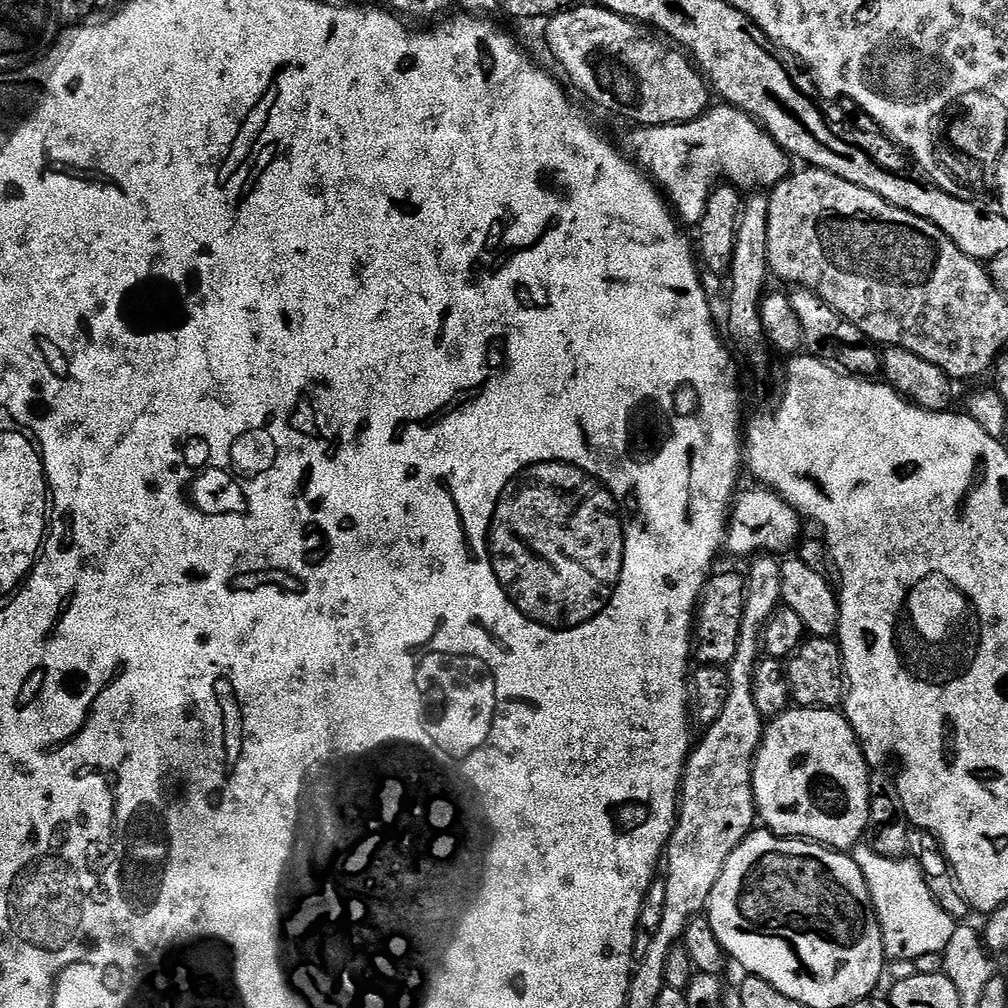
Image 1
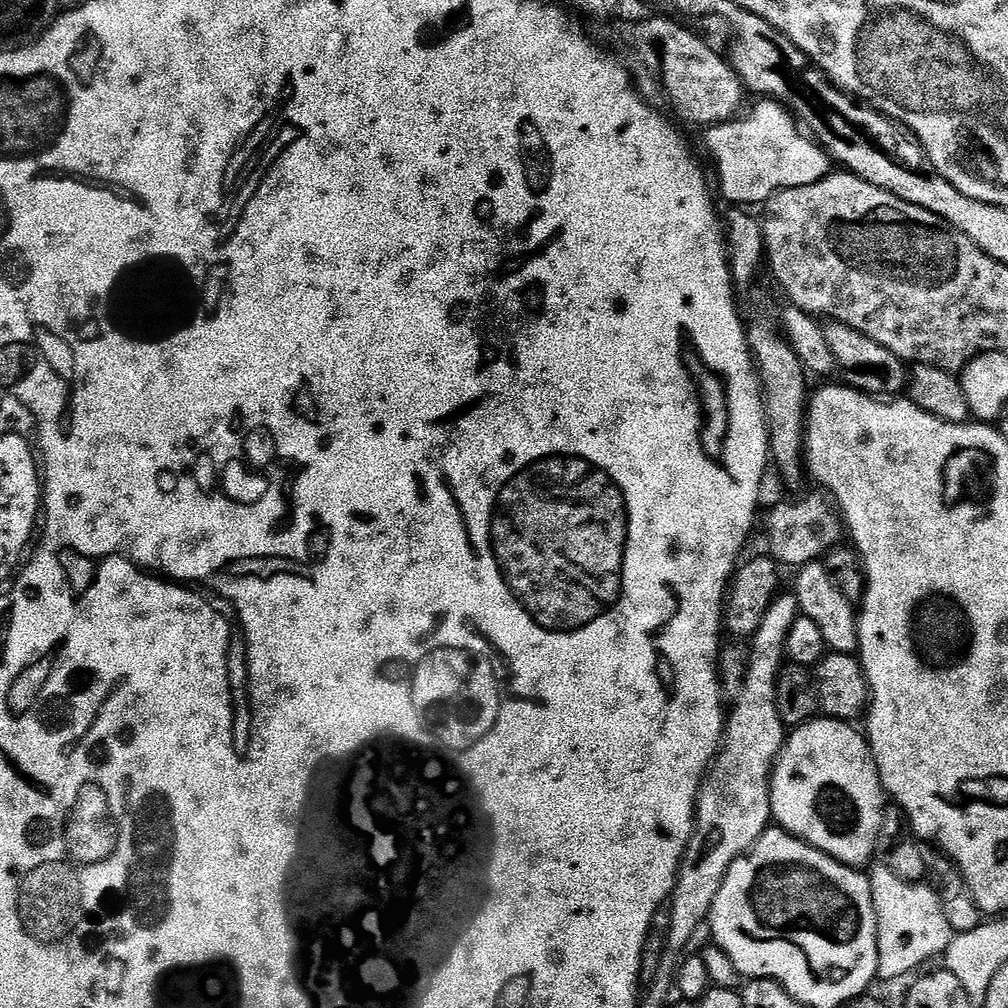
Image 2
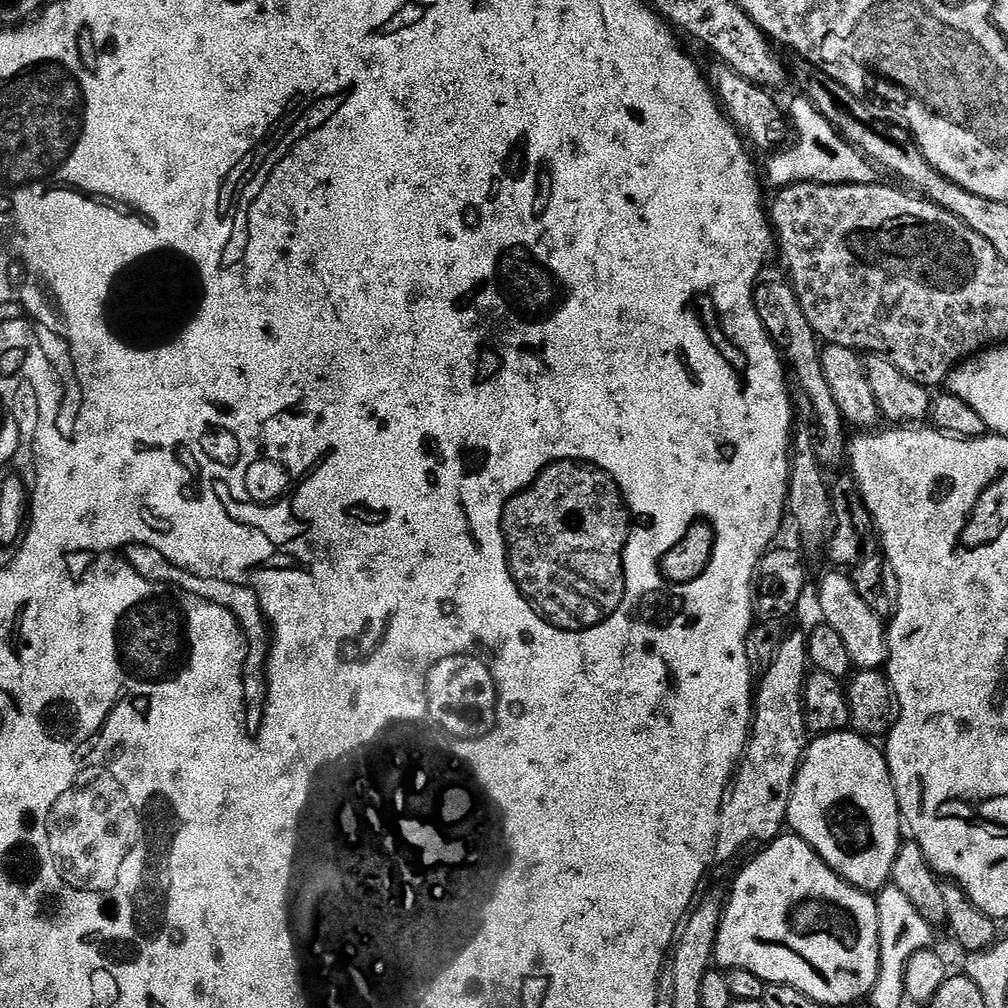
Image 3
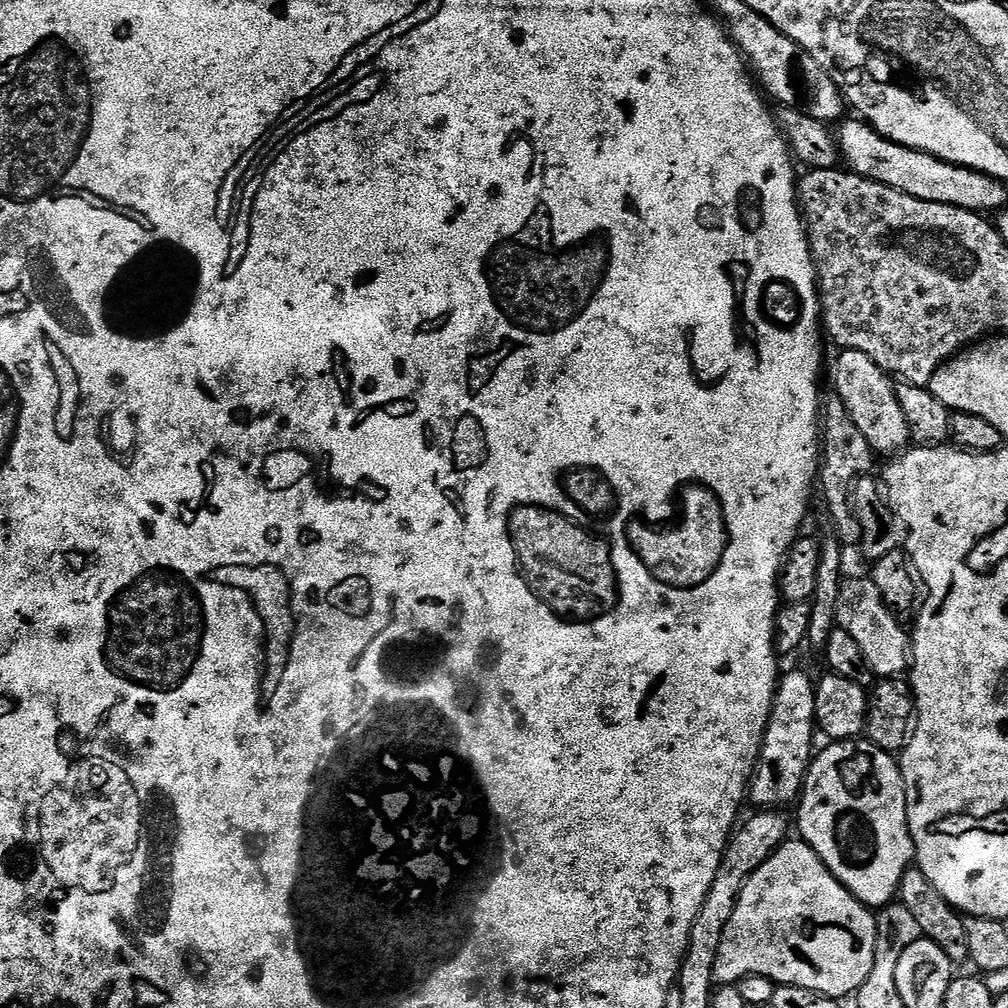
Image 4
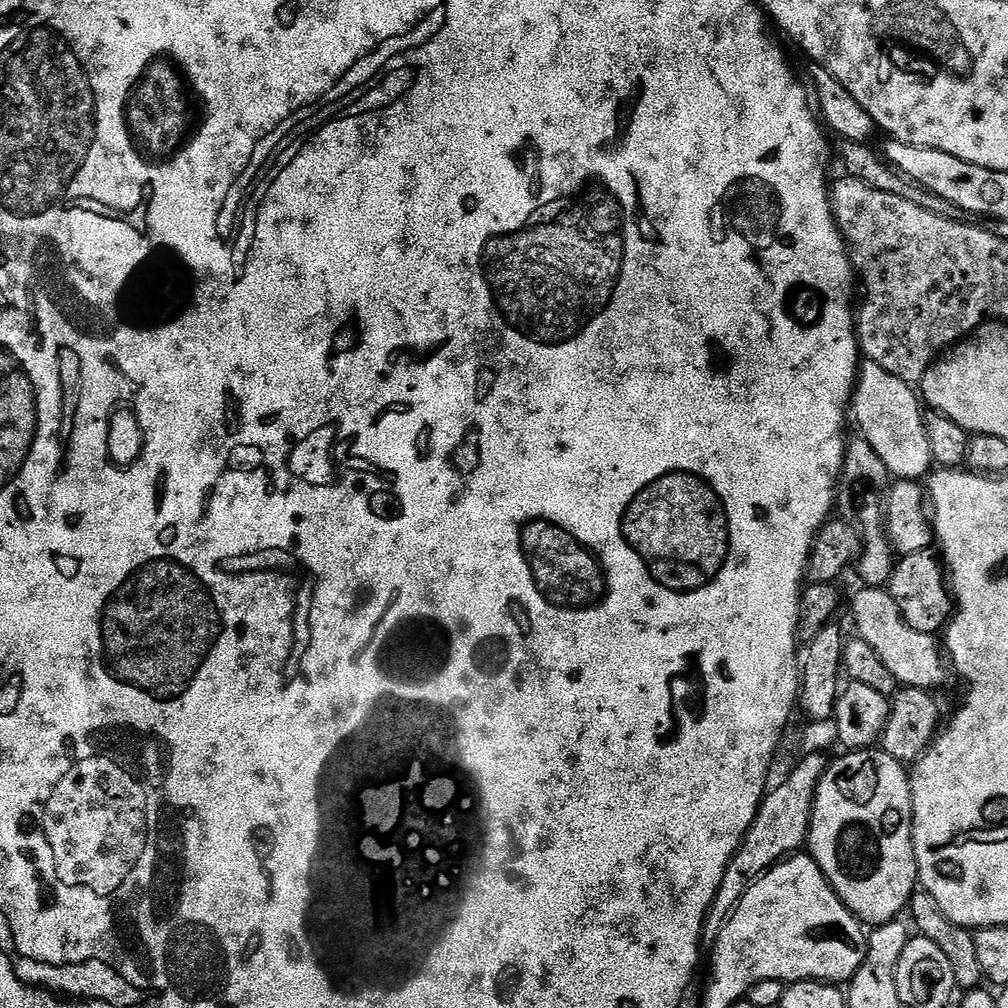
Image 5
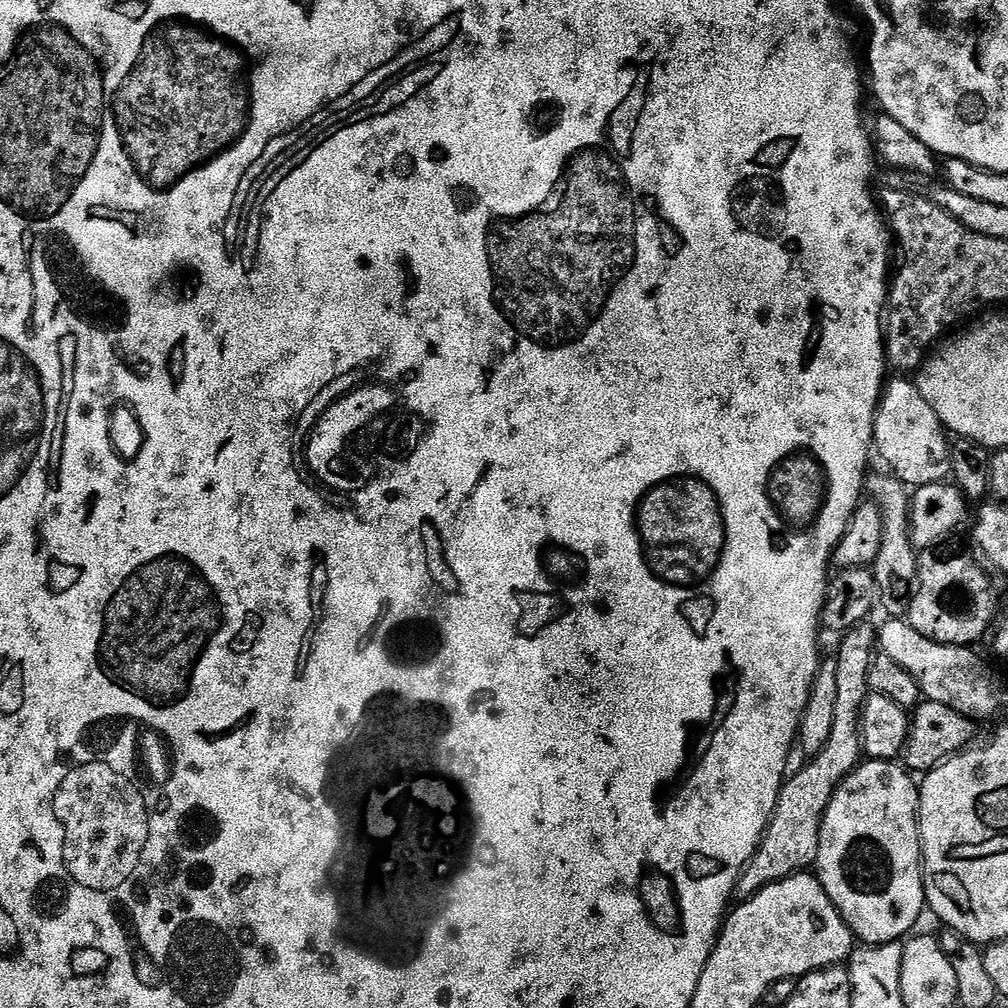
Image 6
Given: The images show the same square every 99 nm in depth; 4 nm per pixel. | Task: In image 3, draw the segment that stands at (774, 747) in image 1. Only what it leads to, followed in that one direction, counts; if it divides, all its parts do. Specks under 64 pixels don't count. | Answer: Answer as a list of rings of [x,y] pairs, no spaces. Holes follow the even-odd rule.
[[[841,730],[839,732],[825,732],[817,735],[805,747],[804,757],[800,761],[800,768],[796,771],[795,779],[792,781],[792,792],[788,796],[788,812],[786,815],[786,824],[795,835],[801,836],[810,847],[816,851],[821,858],[826,862],[826,866],[830,866],[830,870],[834,870],[844,879],[847,884],[853,884],[855,888],[860,888],[869,894],[875,894],[880,889],[889,883],[892,875],[893,858],[899,848],[901,838],[900,828],[902,832],[902,817],[900,815],[900,803],[896,797],[896,791],[892,785],[890,778],[890,770],[888,769],[888,760],[885,759],[883,751],[879,747],[876,748],[871,739],[860,735],[859,732],[851,730]]]

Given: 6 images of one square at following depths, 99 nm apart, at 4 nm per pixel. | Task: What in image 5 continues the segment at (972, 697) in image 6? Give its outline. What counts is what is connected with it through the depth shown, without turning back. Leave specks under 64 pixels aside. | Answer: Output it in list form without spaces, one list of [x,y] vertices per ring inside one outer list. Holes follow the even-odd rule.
[[[861,587],[861,592],[852,600],[852,616],[856,619],[859,639],[870,642],[870,646],[882,658],[890,674],[894,674],[897,685],[905,688],[935,688],[950,676],[946,667],[946,656],[942,644],[931,632],[914,630],[898,610],[891,591],[884,588]]]

